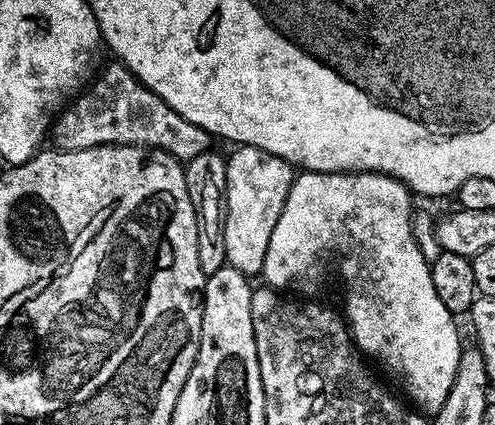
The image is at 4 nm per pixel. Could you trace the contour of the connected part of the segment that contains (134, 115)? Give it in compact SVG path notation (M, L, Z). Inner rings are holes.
M112 62L105 69L100 69L99 75L54 119L51 125L52 147L59 152L71 150L87 150L98 148L104 144L138 144L140 148L161 148L169 152L176 160L187 162L195 158L195 154L203 154L210 151L211 137L204 132L195 122L187 122L162 96L156 96L141 80L135 78L135 74L124 64Z

